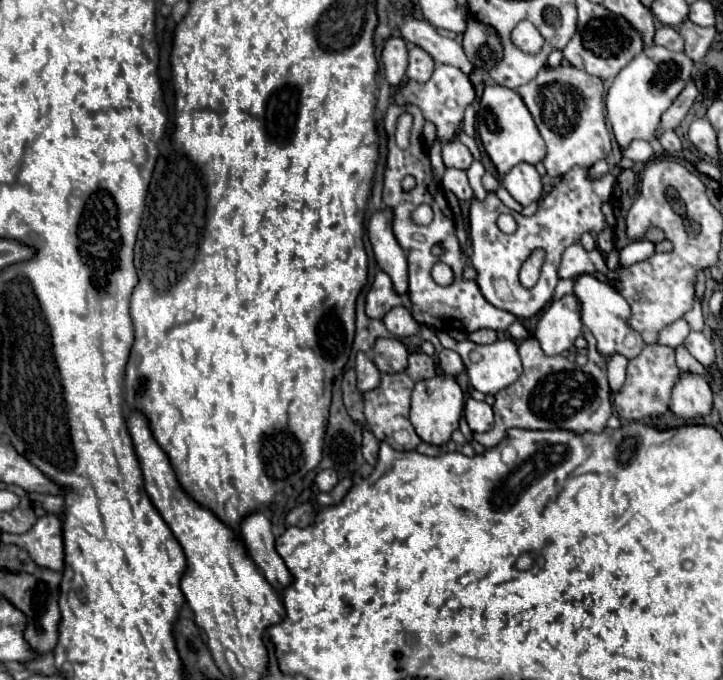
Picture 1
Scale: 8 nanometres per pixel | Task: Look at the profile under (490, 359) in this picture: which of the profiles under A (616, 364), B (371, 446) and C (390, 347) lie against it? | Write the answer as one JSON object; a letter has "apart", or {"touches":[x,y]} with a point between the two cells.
{"A":"apart","B":"apart","C":"apart"}

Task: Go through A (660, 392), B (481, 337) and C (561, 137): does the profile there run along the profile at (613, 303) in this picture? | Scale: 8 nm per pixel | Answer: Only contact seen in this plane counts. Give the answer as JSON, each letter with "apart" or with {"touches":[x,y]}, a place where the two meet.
{"A":{"touches":[639,353]},"B":"apart","C":"apart"}

